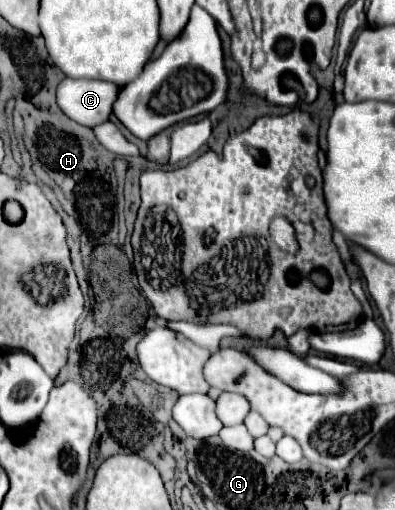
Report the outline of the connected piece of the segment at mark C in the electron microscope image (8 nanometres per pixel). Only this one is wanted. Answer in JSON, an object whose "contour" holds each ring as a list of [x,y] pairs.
{"contour":[[[65,78],[57,88],[57,104],[69,118],[93,128],[109,120],[117,94],[119,86],[105,80]]]}

